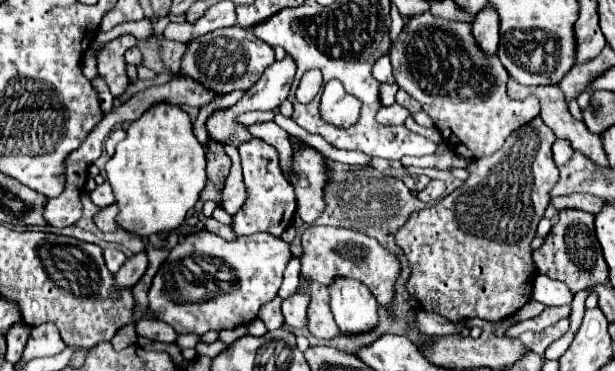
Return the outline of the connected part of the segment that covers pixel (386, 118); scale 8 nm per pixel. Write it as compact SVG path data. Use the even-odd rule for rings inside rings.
M397 103L391 107L381 107L377 113L377 121L381 125L403 125L407 117L409 117L409 111L405 111L405 107Z

